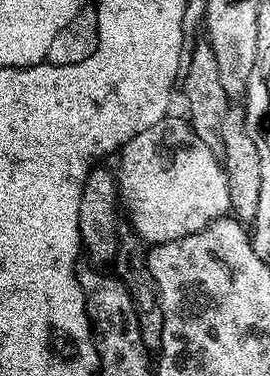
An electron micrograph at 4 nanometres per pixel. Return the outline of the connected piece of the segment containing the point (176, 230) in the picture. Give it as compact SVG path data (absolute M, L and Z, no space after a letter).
M168 117L149 125L145 133L137 133L123 148L123 160L117 166L117 186L121 192L125 211L135 223L155 223L155 243L168 243L189 237L205 229L213 221L224 218L231 211L227 168L221 162L216 148L206 144L191 128L186 118Z

